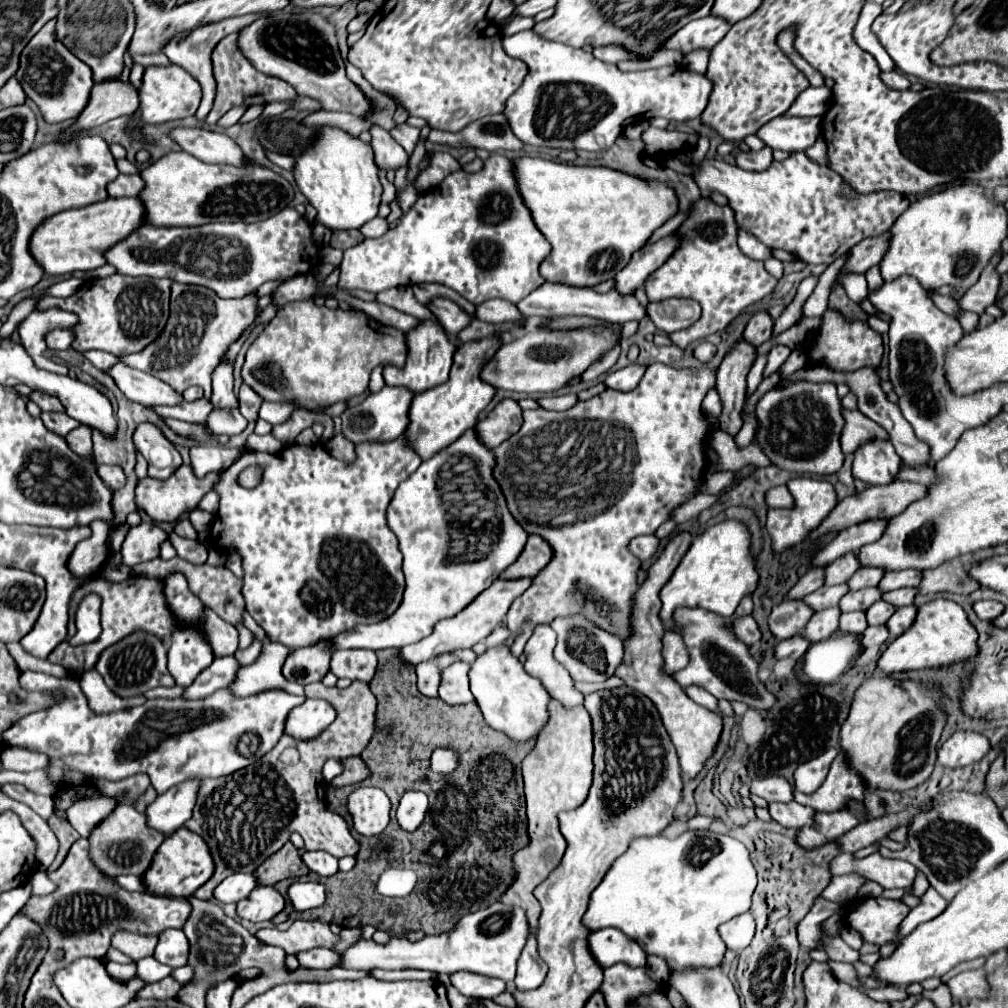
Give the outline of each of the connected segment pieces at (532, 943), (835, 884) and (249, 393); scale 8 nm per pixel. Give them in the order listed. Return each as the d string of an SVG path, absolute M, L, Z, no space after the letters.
M529 930L529 940L517 960L517 976L515 984L519 990L533 990L537 988L545 976L547 976L547 966L541 962L537 954L537 940L535 940L535 930Z
M845 874L845 876L833 876L829 886L825 888L825 892L821 892L823 898L831 900L831 902L845 902L855 898L857 890L863 886L865 878L855 876L855 874Z
M241 384L241 388L239 388L239 410L249 422L257 420L257 412L259 412L261 404L263 404L261 396L257 396L247 384Z

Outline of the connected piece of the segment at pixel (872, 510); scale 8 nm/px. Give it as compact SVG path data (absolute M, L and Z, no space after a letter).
M891 482L891 484L885 484L885 486L869 486L865 492L861 494L853 494L845 500L841 500L835 510L825 518L825 522L809 536L809 538L817 538L825 532L839 532L839 530L845 530L857 522L865 522L865 520L871 520L871 518L877 518L877 520L889 520L897 514L901 514L909 504L913 504L913 500L921 500L921 496L927 492L927 486L923 484L917 484L917 482Z

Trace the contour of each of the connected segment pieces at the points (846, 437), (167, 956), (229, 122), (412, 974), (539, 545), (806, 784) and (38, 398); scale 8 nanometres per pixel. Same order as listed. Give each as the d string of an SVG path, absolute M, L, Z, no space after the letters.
M843 410L845 414L845 428L841 434L841 448L845 454L855 452L861 444L869 440L889 440L889 434L873 420L863 416L859 410L849 412Z
M165 930L159 936L153 956L161 964L179 968L179 966L187 964L187 954L189 954L189 942L187 942L183 930Z
M245 106L233 107L231 110L229 110L229 112L227 112L219 119L217 125L221 127L230 127L236 124L240 120L241 116L243 116L246 110L247 107Z
M371 970L379 980L431 980L435 974L425 970Z
M529 536L521 556L509 568L505 568L505 572L499 578L505 578L505 580L533 578L549 560L551 560L549 544L539 536Z
M829 748L821 756L817 756L817 758L809 760L809 762L801 764L795 770L795 790L807 792L807 794L815 792L823 784L823 780L827 776L829 766L831 766L831 762L833 762L835 756L837 756L837 750Z
M33 392L29 398L35 404L39 404L39 408L43 412L65 412L65 406L55 396L49 396L49 394L43 394L43 392Z

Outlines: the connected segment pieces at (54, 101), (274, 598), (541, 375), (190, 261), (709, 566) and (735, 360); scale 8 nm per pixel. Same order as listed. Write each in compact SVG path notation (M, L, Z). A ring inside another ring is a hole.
M49 20L23 48L19 56L17 80L21 82L25 94L39 106L43 118L51 124L75 120L89 100L89 90L93 86L91 68L85 66L77 56L73 56L61 42L55 40L55 22Z
M397 438L393 442L367 442L367 444L357 444L357 460L353 464L345 464L341 460L335 460L325 448L323 444L313 444L313 446L289 446L287 450L283 450L281 454L267 454L267 452L243 452L241 458L237 458L233 462L233 466L229 466L227 470L221 472L221 480L217 482L214 489L220 497L219 509L215 516L215 524L211 526L211 540L215 542L215 548L223 554L227 554L229 550L235 550L241 556L243 562L243 570L245 570L245 578L243 578L243 598L245 598L245 608L247 612L255 618L255 622L267 632L269 640L277 640L279 644L287 644L287 648L301 648L301 646L309 646L321 638L329 638L329 636L337 636L337 632L347 632L349 628L355 628L359 624L373 624L373 622L381 622L383 618L391 616L403 596L403 588L405 588L405 580L403 580L403 572L401 572L401 562L403 562L403 554L399 550L399 542L395 538L395 534L389 530L387 526L387 506L389 500L393 498L393 492L397 490L397 486L401 484L401 480L405 480L409 474L413 474L419 464L421 458L407 448L403 438ZM247 466L259 466L261 468L261 482L255 488L243 488L237 480L237 476L247 468ZM323 542L325 542L325 574L321 568L323 562Z
M579 328L579 330L557 330L557 332L539 332L539 336L533 336L533 332L525 332L521 338L513 340L511 344L503 344L489 362L481 368L481 380L491 384L497 390L511 390L521 394L545 394L555 392L563 388L571 378L583 374L589 364L593 364L603 352L607 352L619 338L613 334L611 328Z
M285 208L267 220L253 223L237 220L213 222L193 228L153 228L143 224L135 228L127 240L119 240L113 248L109 248L109 252L105 252L105 260L125 276L171 278L181 284L207 286L223 298L243 298L255 292L267 280L289 280L297 274L307 274L319 262L319 248L311 238L311 222L297 214L295 208Z
M725 520L701 536L695 536L691 548L683 556L681 564L675 568L669 582L661 588L661 622L665 630L681 632L681 626L675 622L673 610L677 608L703 608L713 614L729 618L739 606L741 598L753 592L757 586L755 562L749 558L749 532L741 522Z
M741 340L721 362L717 370L715 390L719 392L723 412L719 416L719 428L731 436L741 430L741 410L745 404L745 376L755 360L755 348Z

